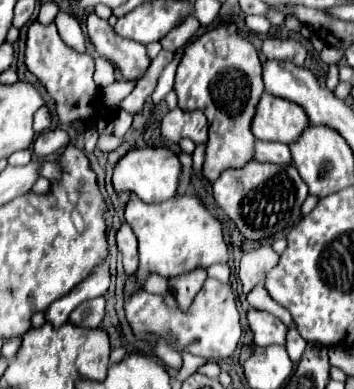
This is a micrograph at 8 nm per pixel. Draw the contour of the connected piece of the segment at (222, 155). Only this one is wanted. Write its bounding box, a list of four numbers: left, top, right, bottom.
[174,22,264,182]

